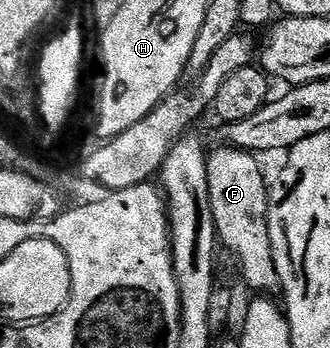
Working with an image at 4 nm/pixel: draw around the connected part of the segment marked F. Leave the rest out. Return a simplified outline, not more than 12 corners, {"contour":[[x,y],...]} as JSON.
{"contour":[[253,153],[206,159],[216,238],[259,295],[279,293],[270,195]]}

